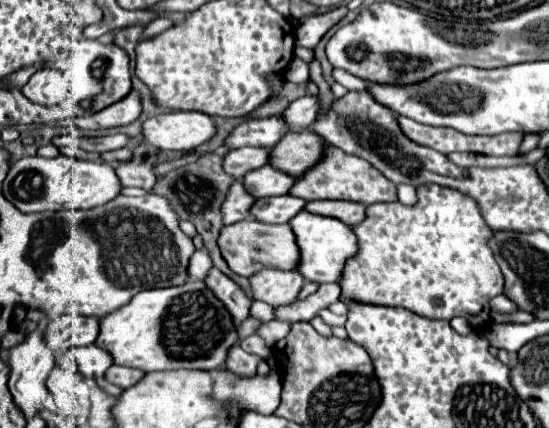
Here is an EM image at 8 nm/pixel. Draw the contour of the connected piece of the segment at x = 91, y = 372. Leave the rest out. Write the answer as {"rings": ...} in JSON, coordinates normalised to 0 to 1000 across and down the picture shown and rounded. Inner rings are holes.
{"rings":[[[173,804],[151,808],[151,813],[133,813],[126,822],[126,832],[137,836],[137,850],[155,883],[184,883],[195,869],[195,860],[206,855],[202,827],[195,827],[188,813],[173,808]]]}

